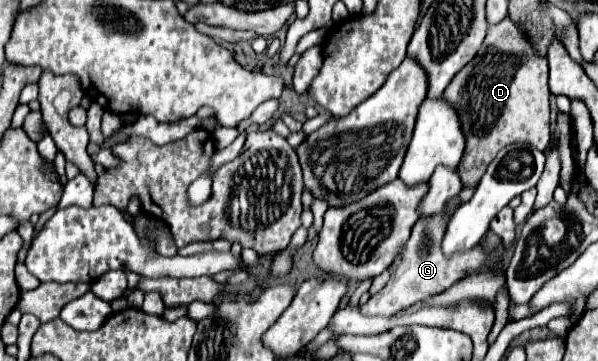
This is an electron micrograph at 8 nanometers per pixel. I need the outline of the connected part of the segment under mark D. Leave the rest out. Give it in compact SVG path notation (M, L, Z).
M504 18L500 24L490 26L486 40L480 52L470 60L448 84L444 90L444 98L454 104L460 114L462 130L466 136L466 152L460 160L458 172L464 186L476 186L484 176L488 164L494 156L512 142L526 142L538 150L546 150L550 146L550 90L548 90L548 60L542 58L532 42L524 36L524 32L510 20Z

